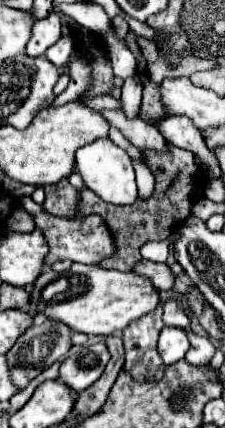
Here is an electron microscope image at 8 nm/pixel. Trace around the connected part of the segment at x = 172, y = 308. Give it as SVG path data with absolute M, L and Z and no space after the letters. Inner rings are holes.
M171 297L163 303L163 307L165 307L165 315L163 315L165 325L169 325L169 327L189 327L189 317L187 317L179 299Z

